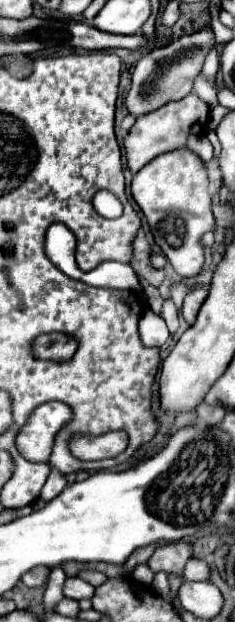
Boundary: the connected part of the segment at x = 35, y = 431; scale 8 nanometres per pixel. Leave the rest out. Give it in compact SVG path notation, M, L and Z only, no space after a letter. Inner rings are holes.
M48 401L36 407L26 425L18 431L18 453L30 463L48 463L54 435L72 419L72 409L60 401Z

